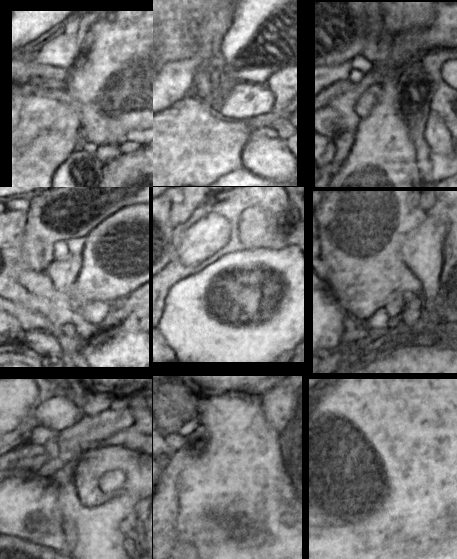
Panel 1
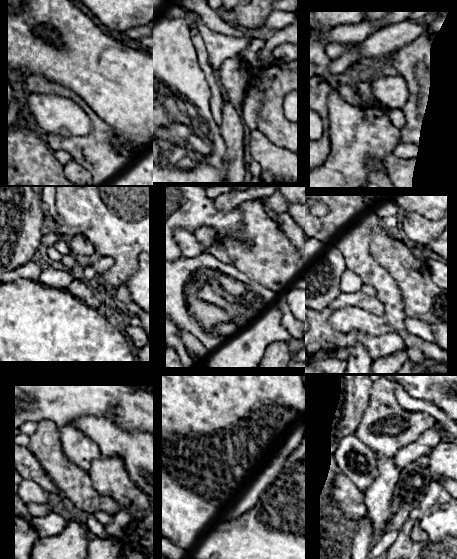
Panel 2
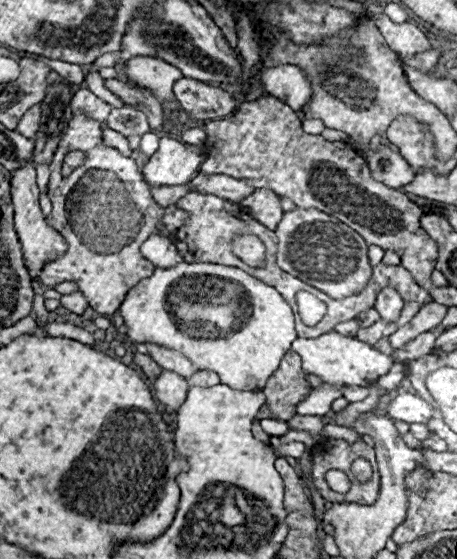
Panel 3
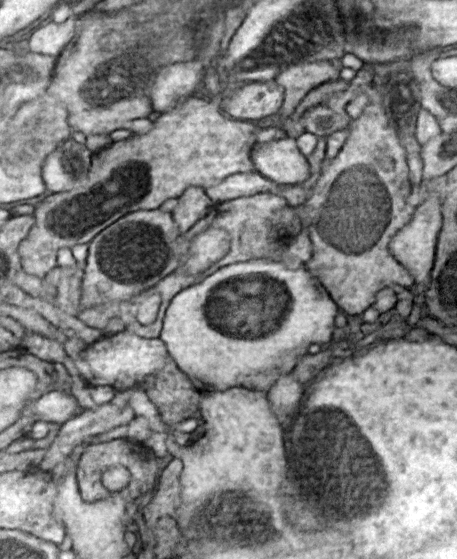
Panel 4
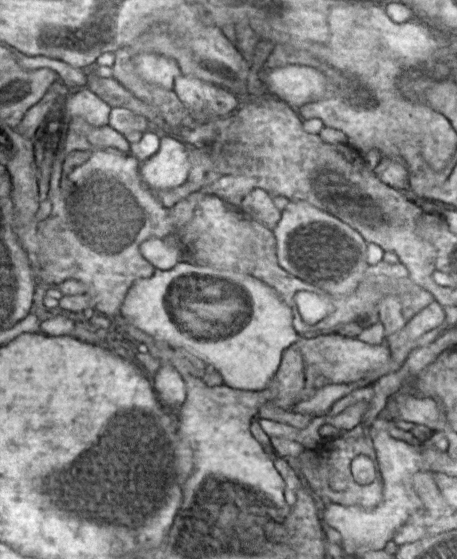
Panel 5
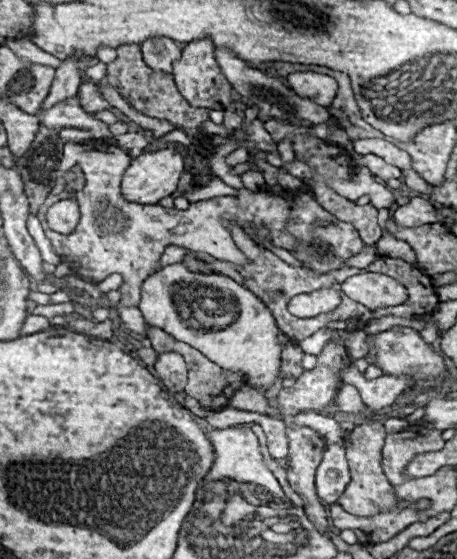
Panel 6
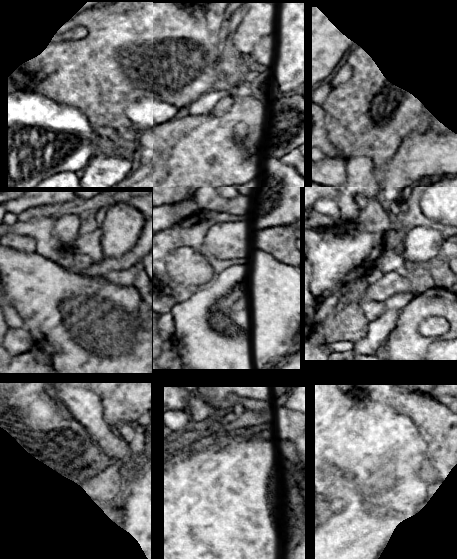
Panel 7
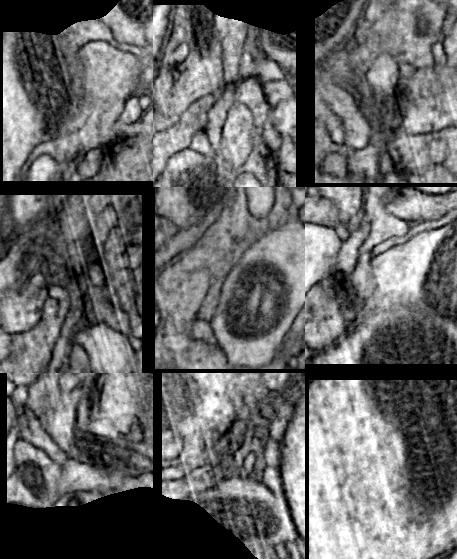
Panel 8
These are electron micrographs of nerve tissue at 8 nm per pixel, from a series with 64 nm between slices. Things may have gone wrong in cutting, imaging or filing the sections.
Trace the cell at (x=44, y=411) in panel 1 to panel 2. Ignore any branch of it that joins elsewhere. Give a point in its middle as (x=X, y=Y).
(x=391, y=91)

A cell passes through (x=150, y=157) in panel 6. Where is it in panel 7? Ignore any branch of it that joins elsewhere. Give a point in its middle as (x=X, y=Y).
(x=122, y=224)

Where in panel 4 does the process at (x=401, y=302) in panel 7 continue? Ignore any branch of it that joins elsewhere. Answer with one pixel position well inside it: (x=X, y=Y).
(x=137, y=430)

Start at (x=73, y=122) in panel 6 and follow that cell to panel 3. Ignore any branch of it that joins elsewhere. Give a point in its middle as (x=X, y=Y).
(x=85, y=100)

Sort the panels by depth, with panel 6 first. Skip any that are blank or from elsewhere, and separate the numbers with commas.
6, 8, 2, 5, 3, 4, 1, 7

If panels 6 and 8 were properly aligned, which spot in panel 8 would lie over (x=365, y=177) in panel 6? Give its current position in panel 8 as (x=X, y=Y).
(x=135, y=133)

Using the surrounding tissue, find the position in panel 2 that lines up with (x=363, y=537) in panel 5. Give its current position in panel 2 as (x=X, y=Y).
(x=282, y=175)

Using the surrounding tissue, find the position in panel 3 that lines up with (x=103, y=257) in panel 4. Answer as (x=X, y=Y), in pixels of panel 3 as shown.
(x=353, y=257)

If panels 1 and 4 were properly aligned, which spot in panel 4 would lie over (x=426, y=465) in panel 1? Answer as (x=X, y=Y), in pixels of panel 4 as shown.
(x=422, y=459)

